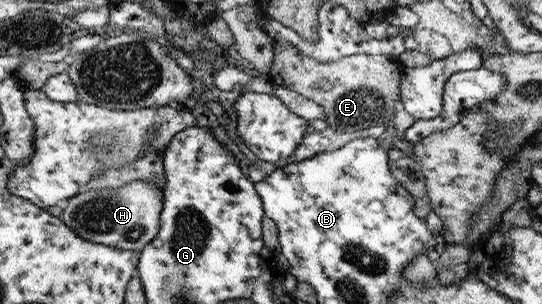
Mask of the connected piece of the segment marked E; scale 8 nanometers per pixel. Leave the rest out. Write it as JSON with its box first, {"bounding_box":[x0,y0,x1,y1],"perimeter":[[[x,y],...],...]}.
{"bounding_box":[267,42,401,134],"perimeter":[[[279,42],[267,75],[273,87],[292,89],[321,105],[330,129],[356,134],[375,125],[391,125],[395,101],[401,96],[401,70],[397,58],[389,55],[357,54],[337,61],[317,61],[299,54],[292,44]]]}

